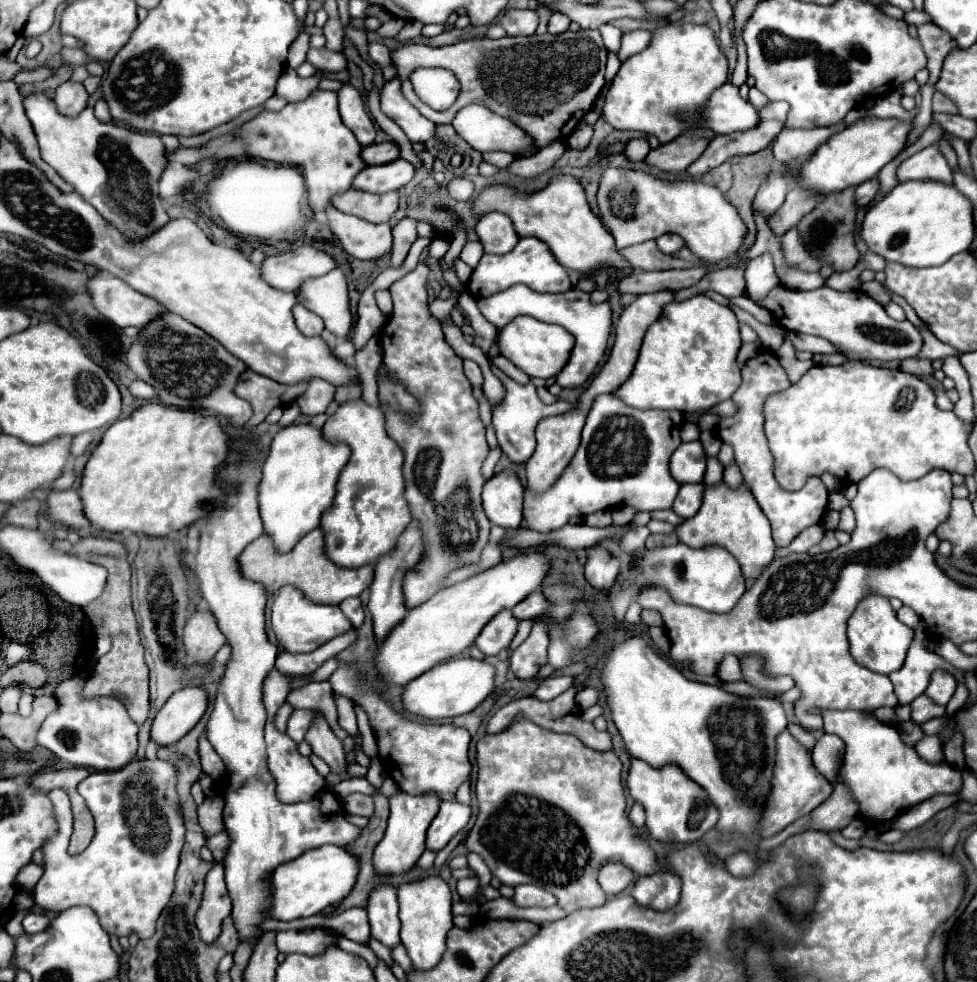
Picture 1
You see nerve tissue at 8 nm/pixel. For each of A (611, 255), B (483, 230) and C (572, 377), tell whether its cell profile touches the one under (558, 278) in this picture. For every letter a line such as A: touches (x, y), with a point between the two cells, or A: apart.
A: touches (549, 249)
B: touches (503, 253)
C: touches (527, 287)

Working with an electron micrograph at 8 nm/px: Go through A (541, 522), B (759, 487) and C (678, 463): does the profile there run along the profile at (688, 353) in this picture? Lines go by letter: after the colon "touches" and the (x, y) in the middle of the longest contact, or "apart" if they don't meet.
A: touches (648, 409)
B: touches (739, 384)
C: apart

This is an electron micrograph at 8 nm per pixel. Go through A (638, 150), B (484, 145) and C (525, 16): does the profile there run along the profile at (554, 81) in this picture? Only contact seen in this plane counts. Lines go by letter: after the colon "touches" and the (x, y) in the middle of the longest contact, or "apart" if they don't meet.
A: apart
B: touches (498, 114)
C: touches (520, 35)

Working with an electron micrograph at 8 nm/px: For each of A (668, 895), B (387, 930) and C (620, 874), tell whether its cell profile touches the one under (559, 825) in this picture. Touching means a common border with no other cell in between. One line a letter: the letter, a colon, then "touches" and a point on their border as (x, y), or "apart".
A: touches (649, 874)
B: apart
C: touches (613, 861)

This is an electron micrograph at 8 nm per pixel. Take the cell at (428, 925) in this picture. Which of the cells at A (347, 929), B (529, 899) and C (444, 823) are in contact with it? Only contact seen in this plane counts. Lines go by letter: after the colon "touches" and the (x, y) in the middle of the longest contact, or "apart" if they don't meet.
A: apart
B: apart
C: apart

